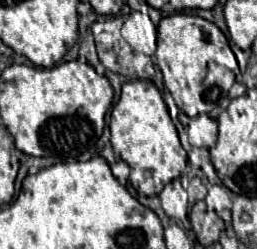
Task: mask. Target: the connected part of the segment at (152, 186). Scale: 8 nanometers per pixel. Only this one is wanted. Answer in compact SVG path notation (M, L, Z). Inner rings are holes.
M137 79L123 83L121 97L111 110L109 129L113 151L131 167L129 183L137 193L157 195L169 181L177 179L185 171L187 153L179 143L177 129L162 93L157 91L153 81Z

